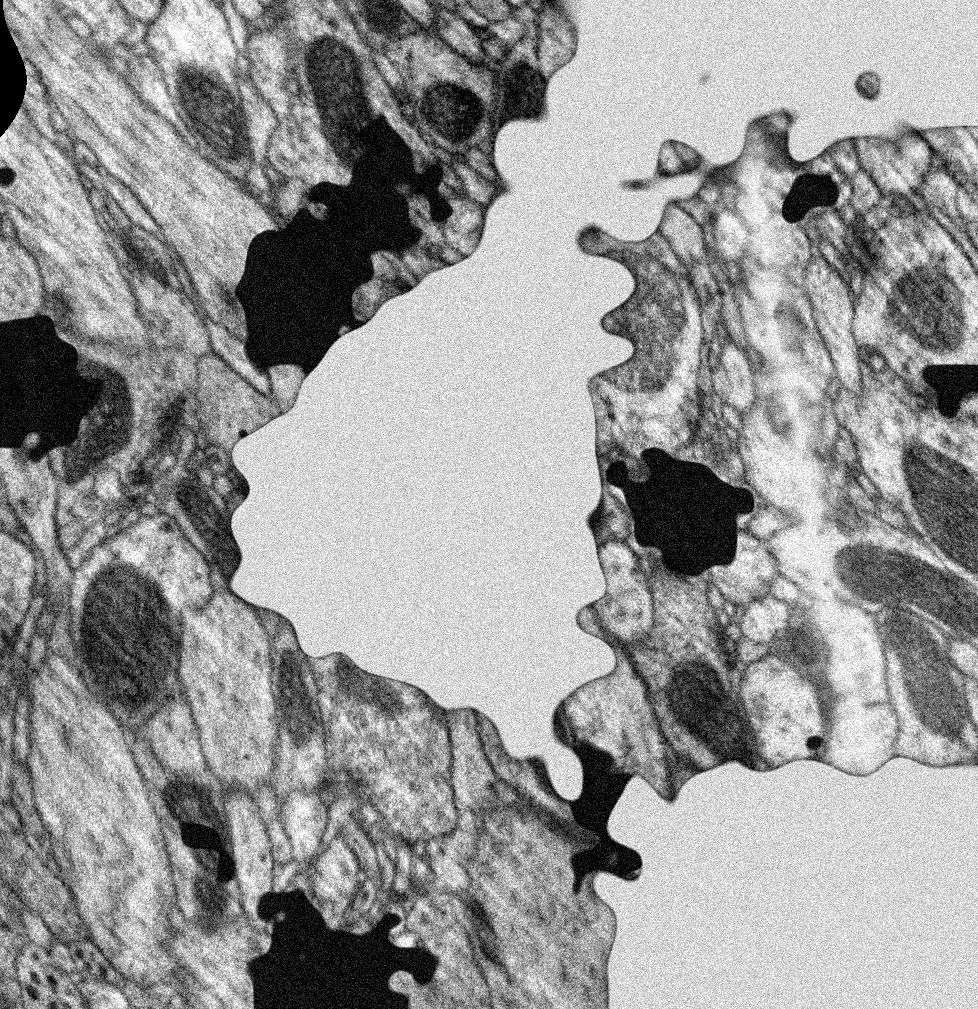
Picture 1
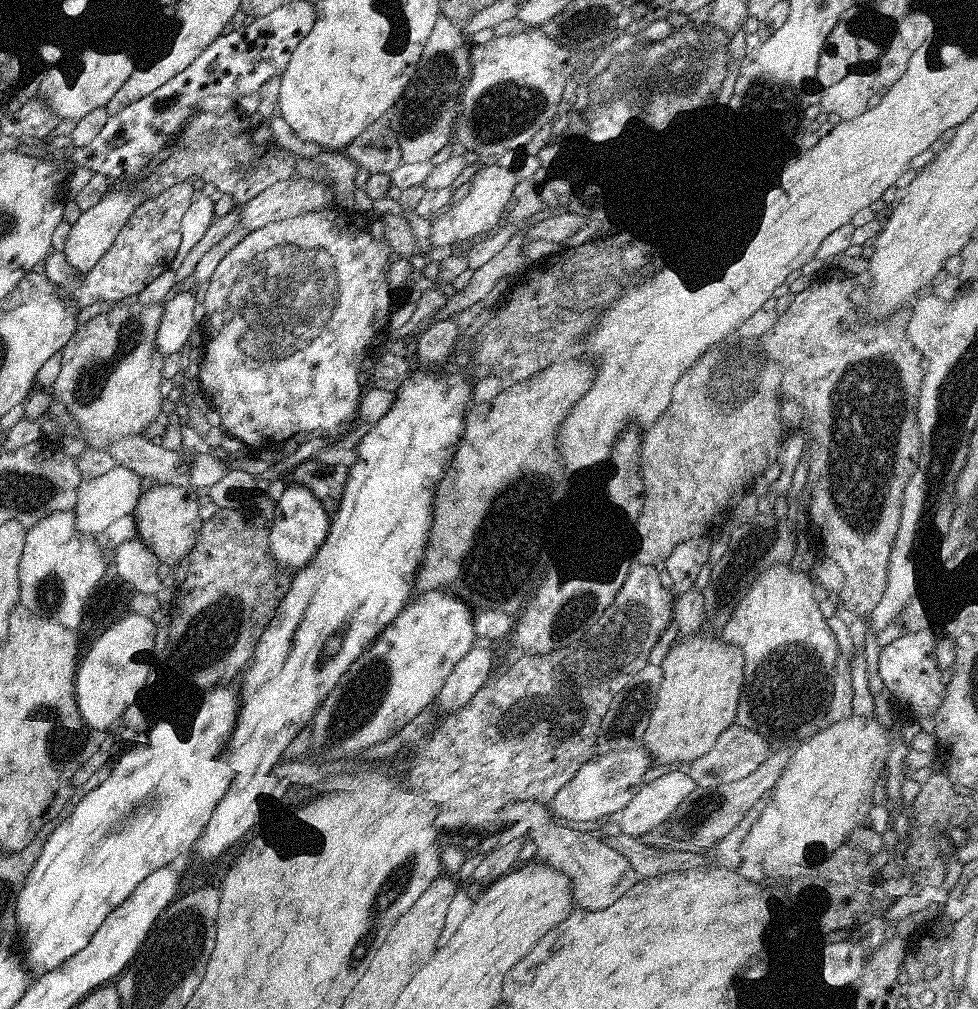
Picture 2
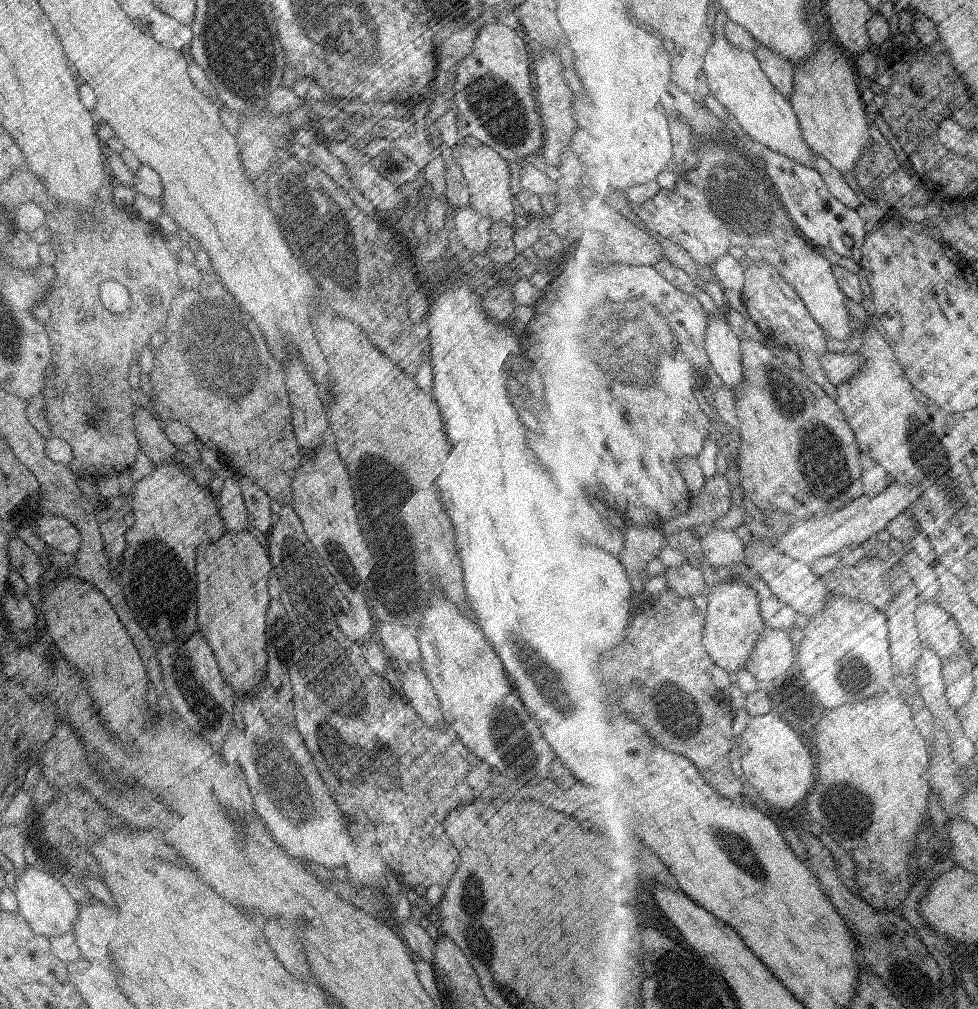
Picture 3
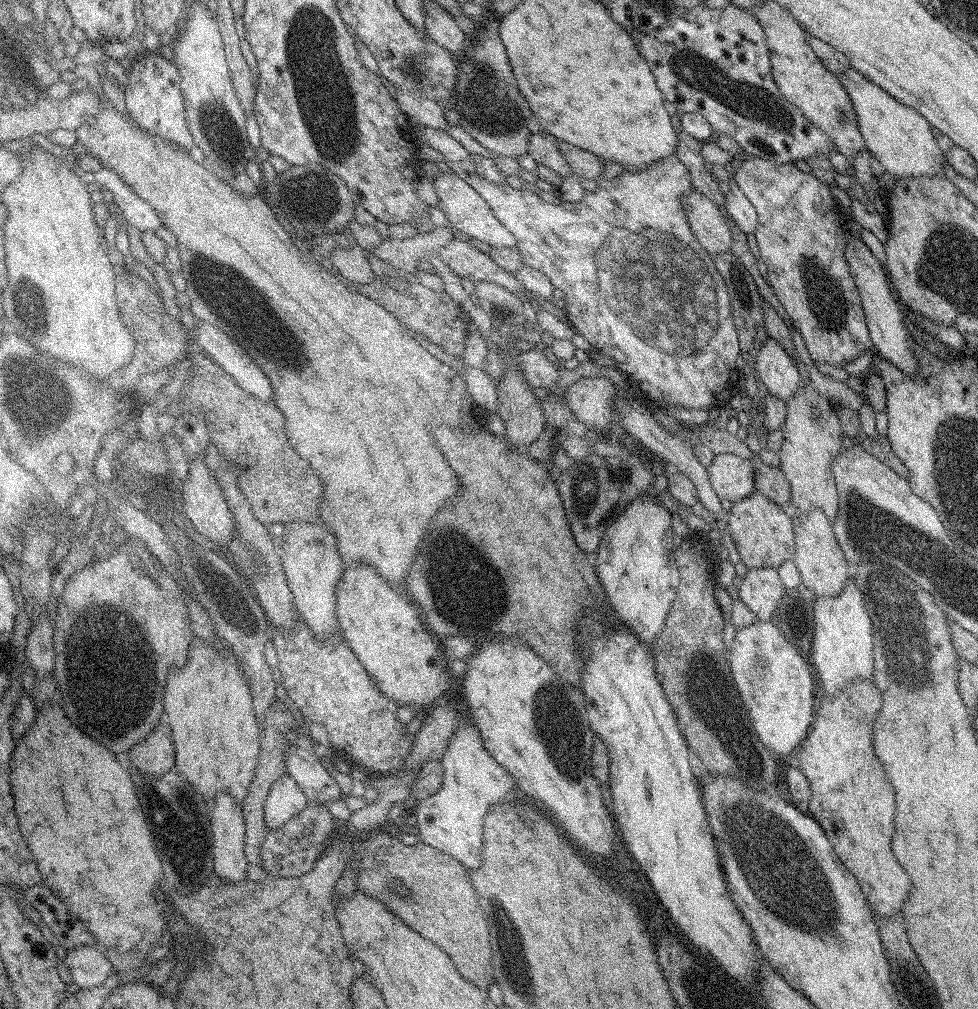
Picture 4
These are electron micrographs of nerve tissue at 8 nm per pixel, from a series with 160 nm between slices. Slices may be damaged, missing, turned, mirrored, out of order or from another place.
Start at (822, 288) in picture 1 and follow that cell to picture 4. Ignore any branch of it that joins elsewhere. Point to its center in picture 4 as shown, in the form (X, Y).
(884, 325)

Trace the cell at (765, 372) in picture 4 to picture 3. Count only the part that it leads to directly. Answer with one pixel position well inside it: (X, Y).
(722, 349)

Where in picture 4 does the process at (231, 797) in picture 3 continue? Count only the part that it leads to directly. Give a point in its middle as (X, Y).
(228, 863)

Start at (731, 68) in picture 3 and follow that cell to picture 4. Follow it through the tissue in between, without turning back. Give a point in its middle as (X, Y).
(813, 90)

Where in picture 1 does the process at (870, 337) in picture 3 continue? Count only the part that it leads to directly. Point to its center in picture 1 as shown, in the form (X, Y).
(928, 462)

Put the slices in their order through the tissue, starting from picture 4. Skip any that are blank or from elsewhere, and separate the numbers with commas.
4, 1, 2, 3

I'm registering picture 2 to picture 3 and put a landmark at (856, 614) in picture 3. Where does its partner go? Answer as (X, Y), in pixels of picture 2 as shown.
(56, 511)

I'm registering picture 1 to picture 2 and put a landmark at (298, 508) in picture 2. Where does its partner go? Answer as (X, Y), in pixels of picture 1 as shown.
(611, 549)

